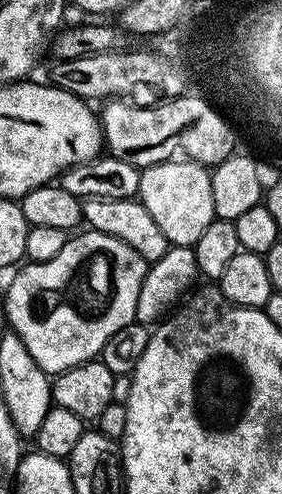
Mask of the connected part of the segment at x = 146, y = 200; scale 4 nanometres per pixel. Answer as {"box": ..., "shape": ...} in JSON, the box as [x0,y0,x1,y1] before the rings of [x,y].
{"box":[136,159,215,247],"shape":[[[169,159],[165,163],[144,168],[139,177],[136,198],[145,206],[147,213],[151,213],[151,221],[163,229],[163,237],[167,237],[169,244],[175,247],[192,247],[199,241],[199,237],[203,237],[203,229],[207,229],[215,217],[215,201],[211,201],[210,168],[191,159]]]}

